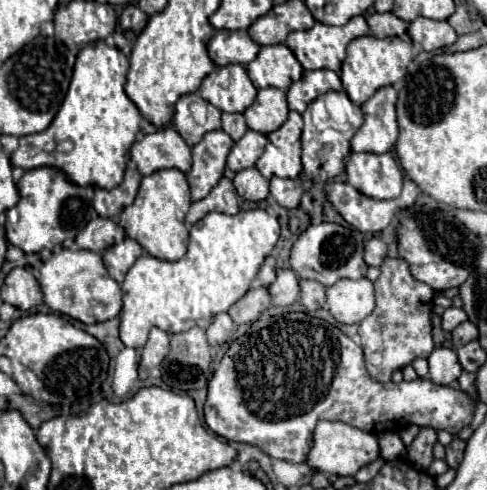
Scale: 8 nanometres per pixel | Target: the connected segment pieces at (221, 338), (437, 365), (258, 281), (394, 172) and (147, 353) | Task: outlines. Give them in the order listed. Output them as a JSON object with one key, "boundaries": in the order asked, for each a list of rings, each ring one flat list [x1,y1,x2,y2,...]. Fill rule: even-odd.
{"boundaries":[[[220,313,214,317,214,323,206,329,206,335,208,335,208,343,212,347,216,345,222,345,226,341,230,341,230,337,234,335,234,321,230,319,228,313]],[[436,347,428,357,428,365,430,365,430,379,438,385,452,385,458,381,462,373,456,353,448,347]],[[270,255,270,257,266,257,266,261,262,263,256,279,252,281,252,287,268,287,274,279,276,279,276,259]],[[350,153,348,183,372,199,394,199,402,191,402,171,390,153]],[[152,327,150,337,146,341,146,345,140,351,140,379,148,377,148,371,152,367,158,367,162,363,162,359,168,355,168,339,170,335,158,327]]]}

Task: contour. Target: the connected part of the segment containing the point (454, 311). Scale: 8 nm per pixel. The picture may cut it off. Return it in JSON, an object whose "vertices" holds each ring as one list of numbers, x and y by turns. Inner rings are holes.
{"vertices":[[450,307,444,311,442,315,442,329,444,331,452,331,456,329,460,323,464,323,468,319,468,315,464,313,464,309,458,309,458,307]]}

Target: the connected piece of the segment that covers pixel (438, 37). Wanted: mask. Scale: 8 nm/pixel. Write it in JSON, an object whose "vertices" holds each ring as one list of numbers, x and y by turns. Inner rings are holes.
{"vertices":[[418,17,410,23,408,35,416,41,424,51,436,51,450,47,456,41,456,31,448,25,448,21,434,21,426,17]]}

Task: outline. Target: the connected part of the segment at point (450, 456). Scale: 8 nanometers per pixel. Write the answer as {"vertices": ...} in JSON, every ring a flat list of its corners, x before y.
{"vertices":[[454,437,452,443,446,447,446,461,448,461,450,467,456,469,456,467,460,465,460,461,462,461,462,457,464,457,464,449,466,449,466,441]]}

